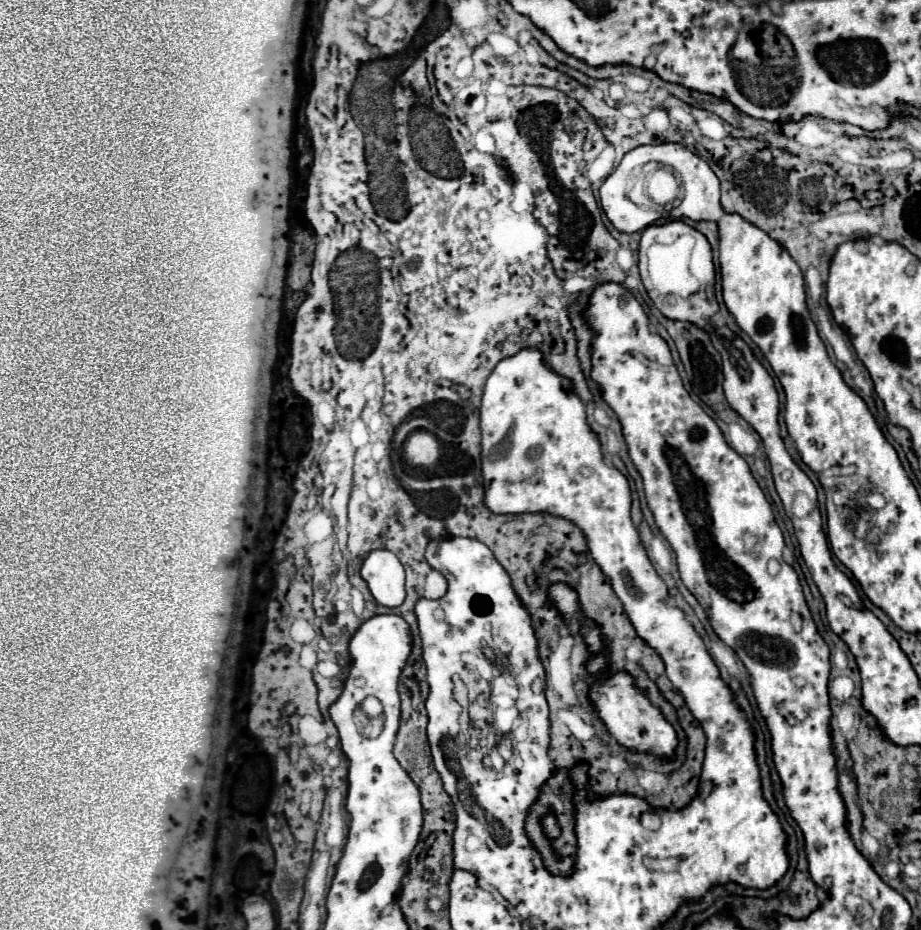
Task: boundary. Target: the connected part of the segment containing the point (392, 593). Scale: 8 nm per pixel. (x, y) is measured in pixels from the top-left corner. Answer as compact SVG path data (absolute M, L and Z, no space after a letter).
M372 550L360 568L360 576L378 604L396 608L404 602L404 568L394 552Z

